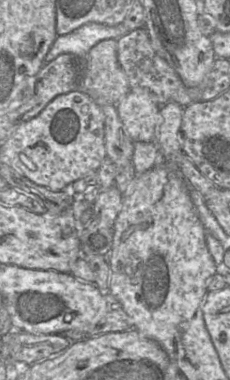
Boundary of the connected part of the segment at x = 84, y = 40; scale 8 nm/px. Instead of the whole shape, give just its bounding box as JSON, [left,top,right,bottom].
[43,23,127,66]

